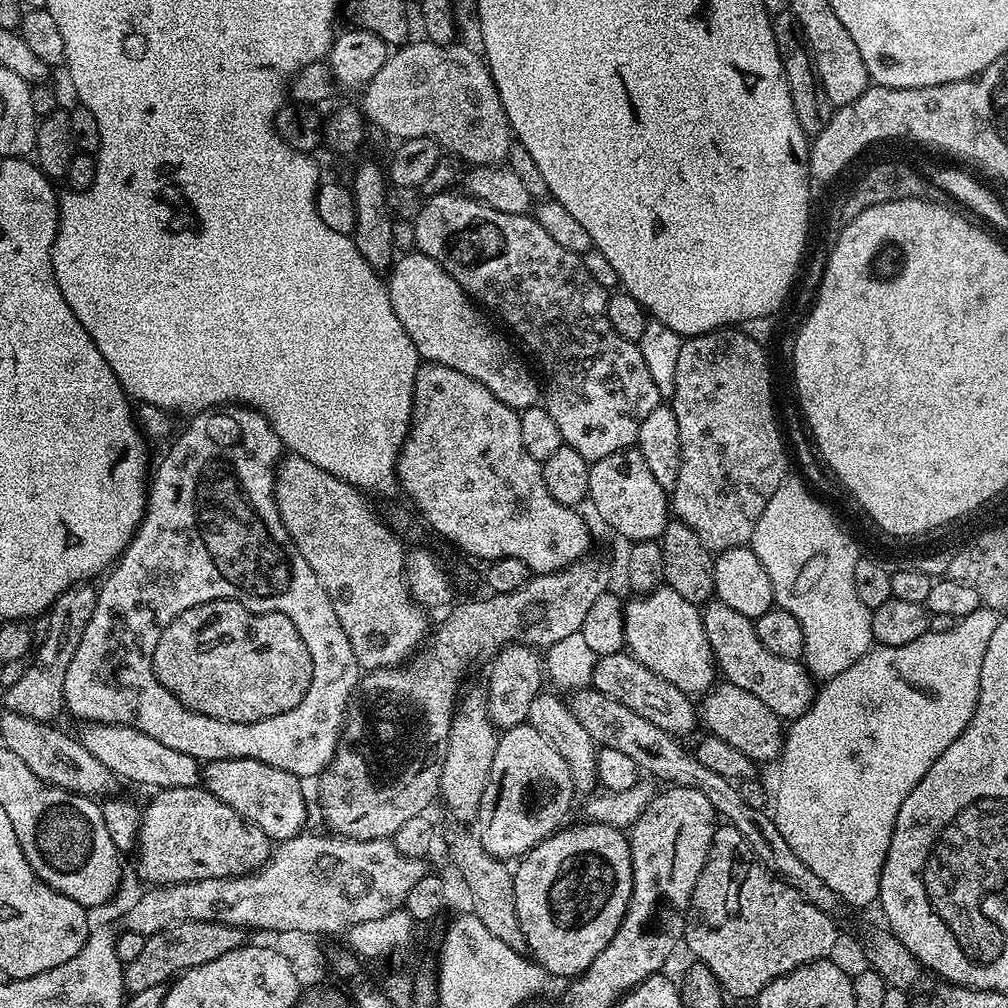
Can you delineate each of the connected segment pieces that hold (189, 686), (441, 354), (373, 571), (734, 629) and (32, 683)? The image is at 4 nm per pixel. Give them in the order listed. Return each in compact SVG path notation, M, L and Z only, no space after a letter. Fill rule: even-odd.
M227 600L199 604L178 614L178 618L162 630L158 646L154 646L154 674L158 682L162 682L162 686L166 686L166 690L190 710L226 722L258 722L262 718L294 711L302 698L306 698L314 671L310 650L306 650L306 642L302 642L294 622L290 622L286 614L250 612L241 607L237 607L236 613L228 620L228 608ZM228 624L236 640L228 640Z
M418 250L401 255L387 273L386 283L390 306L394 306L402 330L410 334L410 342L414 342L421 361L462 370L462 374L482 382L498 402L506 402L511 408L537 407L542 392L537 377L535 380L524 369L515 350L492 329L489 317L466 295L462 286L434 262L434 258Z
M285 455L276 469L276 505L302 558L310 562L310 570L318 574L318 582L330 594L334 602L334 614L350 638L354 658L358 658L361 669L394 668L416 655L430 632L430 623L424 615L425 609L413 600L405 576L404 561L406 548L400 545L401 537L388 527L387 523L368 505L361 489L326 474L314 462L306 462L301 456Z
M718 599L703 605L702 615L706 642L710 642L719 675L727 683L742 686L742 690L754 694L754 698L770 706L770 710L774 710L774 714L784 722L797 720L809 708L818 691L812 673L800 660L787 660L778 658L778 654L770 654L770 650L758 642L753 617L730 610L730 606Z
M88 582L75 584L73 588L67 588L52 603L52 607L46 613L50 618L50 631L44 640L39 641L34 652L34 659L25 667L22 678L18 678L14 686L3 689L3 707L7 711L17 712L31 720L45 722L55 721L57 719L55 716L65 711L66 670L70 670L70 662L74 659L78 645L82 642L82 634L94 615L97 589L91 588L92 586Z

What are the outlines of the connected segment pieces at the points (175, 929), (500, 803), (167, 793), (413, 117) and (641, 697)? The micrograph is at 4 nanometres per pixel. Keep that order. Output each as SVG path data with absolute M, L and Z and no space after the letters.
M182 922L170 926L161 932L147 937L138 953L138 958L130 962L124 969L124 986L129 993L146 990L149 986L168 984L182 972L197 968L206 962L214 962L214 958L222 958L222 954L230 954L230 950L243 948L246 943L246 932L243 928L232 928L228 924L214 922Z
M528 723L505 731L497 739L492 780L500 780L496 801L492 809L481 807L478 835L484 849L495 853L501 860L512 862L523 857L540 843L542 837L552 835L567 821L564 819L572 808L574 797L570 766L566 766L566 758L562 758L562 754L558 754L558 750L554 750L554 746L550 746L550 742L546 742L546 738Z
M204 787L161 788L155 794L157 796L142 808L140 843L134 860L141 878L149 885L247 876L249 872L259 872L271 856L274 844L267 834L242 819Z
M427 38L413 39L411 42L397 47L395 51L388 55L386 62L382 66L382 70L378 70L378 74L374 74L372 81L362 90L364 96L364 104L362 103L362 111L366 117L367 123L372 124L376 128L381 128L388 136L393 136L393 141L399 142L402 140L409 140L410 138L426 138L427 136L436 141L445 153L451 154L459 158L465 165L468 166L500 166L508 159L508 151L514 143L512 134L512 127L508 125L506 118L506 110L500 101L500 95L496 89L494 78L488 72L488 65L482 59L479 51L471 52L466 45L461 42L453 42L451 44L435 44L430 42Z
M621 650L599 657L591 685L608 698L624 704L660 730L673 736L683 738L682 736L693 732L696 724L699 725L699 713L695 703L691 702L693 699L686 692L678 690L673 683L666 682L660 675L654 674L649 667L643 666L627 651Z

